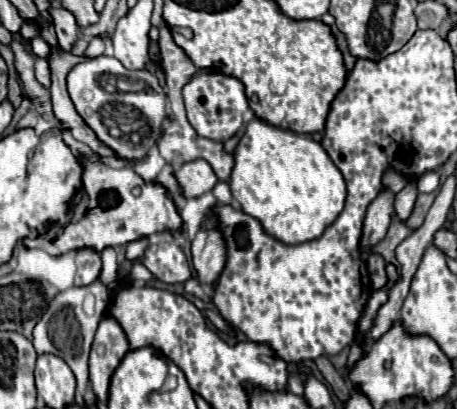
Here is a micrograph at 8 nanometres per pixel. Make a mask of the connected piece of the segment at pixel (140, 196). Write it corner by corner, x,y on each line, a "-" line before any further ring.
81,153
79,159
83,165
81,179
83,193
89,197
89,209
81,221
65,223
57,235
37,237
37,243
33,243
35,247
41,247
49,255
63,255
79,249
97,249
97,253
101,253
107,247
121,247
153,233
181,231
181,215
161,183
147,183
129,167
113,169
97,155

